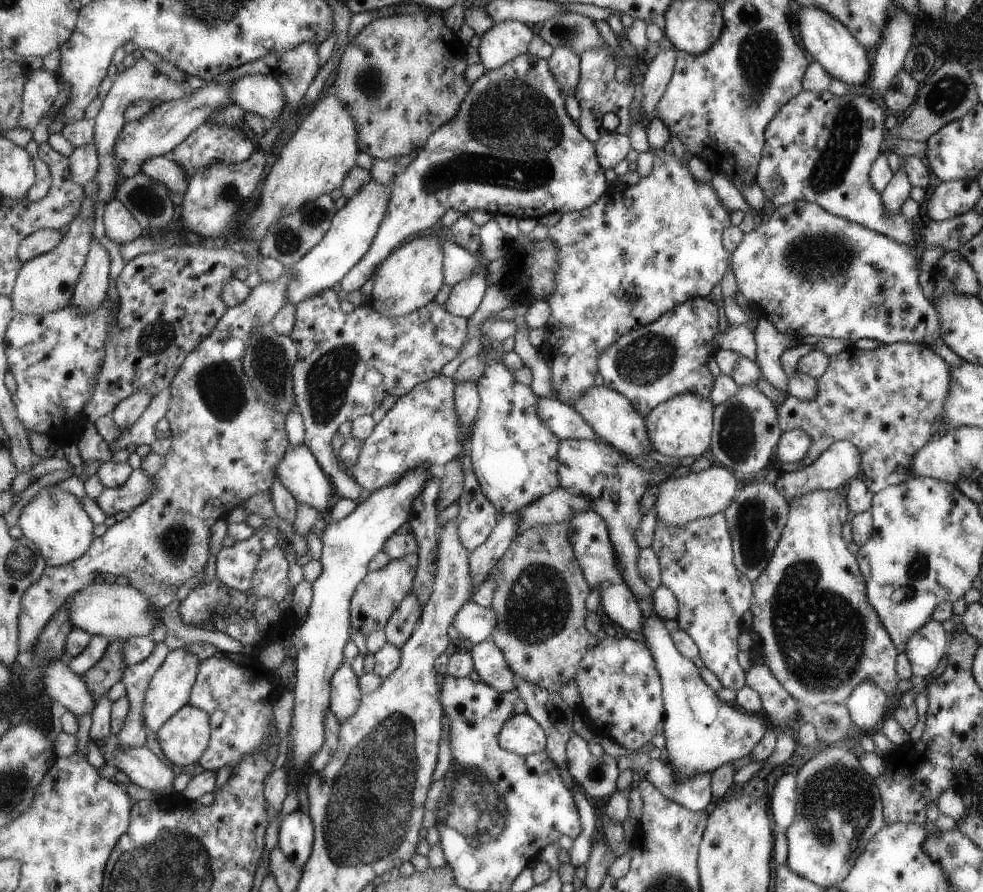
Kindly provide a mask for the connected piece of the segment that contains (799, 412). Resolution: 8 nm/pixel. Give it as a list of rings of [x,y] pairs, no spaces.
[[[892,343],[875,346],[869,352],[848,346],[839,354],[828,357],[828,368],[824,375],[816,379],[817,396],[811,402],[788,397],[776,408],[779,429],[789,431],[803,430],[812,439],[804,458],[798,461],[803,466],[815,462],[824,451],[839,440],[849,440],[861,452],[859,469],[863,473],[862,482],[873,492],[890,485],[901,484],[910,478],[909,464],[929,440],[936,438],[939,416],[943,412],[943,400],[949,392],[949,365],[931,348],[914,343]]]

